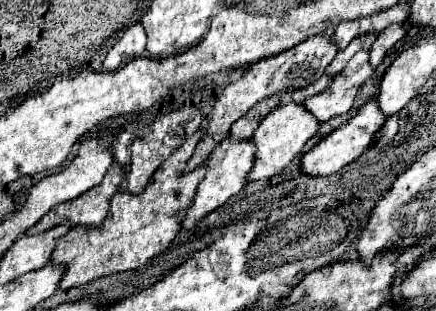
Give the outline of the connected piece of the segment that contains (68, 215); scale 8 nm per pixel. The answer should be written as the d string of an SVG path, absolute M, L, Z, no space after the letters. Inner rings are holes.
M115 159L111 163L111 169L107 171L107 175L103 177L103 181L97 187L91 187L83 195L53 207L41 219L41 231L47 231L59 223L99 227L99 223L107 217L111 199L117 193L123 179L125 179L125 167Z

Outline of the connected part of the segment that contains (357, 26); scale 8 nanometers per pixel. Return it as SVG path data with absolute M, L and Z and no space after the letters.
M347 19L347 21L341 21L341 23L335 27L335 39L337 39L337 43L339 43L339 49L341 49L341 47L347 47L347 43L349 43L351 37L363 33L361 21L363 21L363 19Z

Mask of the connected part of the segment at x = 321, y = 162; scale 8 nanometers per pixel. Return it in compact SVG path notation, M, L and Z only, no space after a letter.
M371 99L369 103L365 103L355 117L351 117L349 121L345 121L341 127L337 127L331 135L327 135L325 139L321 139L311 151L307 151L303 157L301 157L301 163L299 163L299 171L303 175L309 175L309 177L325 177L325 175L333 175L337 173L341 167L353 163L365 149L369 149L373 145L373 139L375 139L375 133L379 131L379 127L383 125L385 121L385 115L379 111L377 107L377 99Z

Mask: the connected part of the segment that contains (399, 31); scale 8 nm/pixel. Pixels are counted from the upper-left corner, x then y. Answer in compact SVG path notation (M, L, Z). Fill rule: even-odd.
M405 21L405 23L391 23L385 31L381 31L379 37L377 37L377 41L375 41L373 47L371 47L371 65L377 67L377 65L383 61L383 57L387 55L387 51L389 51L409 29L411 29L411 25Z

